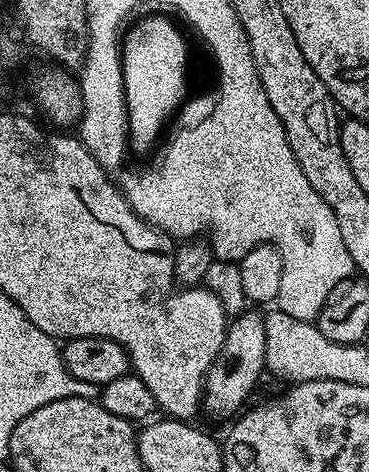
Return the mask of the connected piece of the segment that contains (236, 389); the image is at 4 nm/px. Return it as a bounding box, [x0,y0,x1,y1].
[201,311,265,420]

